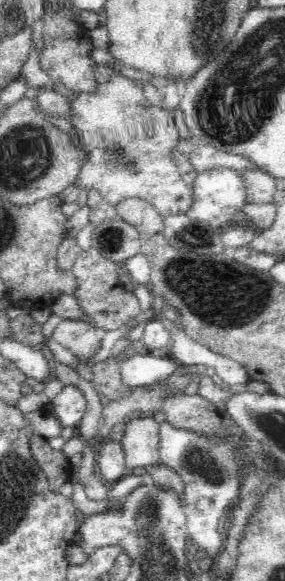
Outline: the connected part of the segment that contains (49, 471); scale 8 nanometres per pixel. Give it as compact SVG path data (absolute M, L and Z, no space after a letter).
M33 433L30 438L30 450L49 483L49 490L59 493L60 488L69 482L71 466L69 459L61 450L54 450L46 438Z

